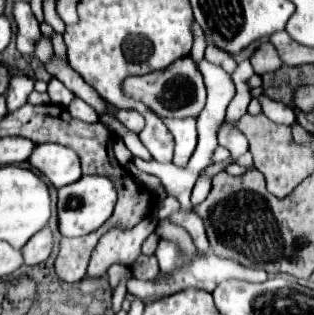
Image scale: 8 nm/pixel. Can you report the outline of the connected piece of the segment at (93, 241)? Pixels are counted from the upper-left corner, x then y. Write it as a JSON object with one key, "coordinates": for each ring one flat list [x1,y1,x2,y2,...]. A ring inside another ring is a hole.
{"coordinates":[[105,224,81,238,63,238,59,254,55,258,55,272,63,282,77,282,85,276,91,250,97,246,101,234,105,234]]}

